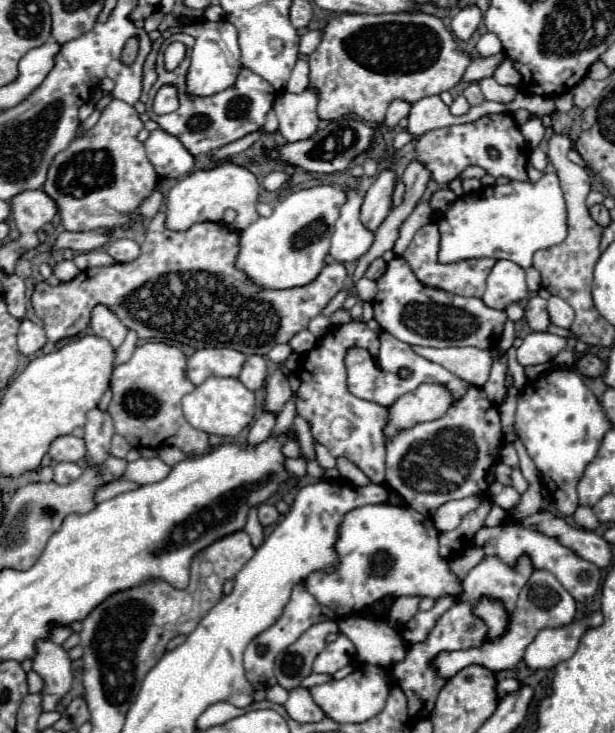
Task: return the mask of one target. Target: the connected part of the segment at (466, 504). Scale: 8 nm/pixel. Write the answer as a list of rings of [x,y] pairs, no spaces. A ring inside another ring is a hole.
[[[476,493],[472,497],[466,497],[466,499],[460,499],[460,501],[448,501],[444,503],[436,515],[434,515],[434,525],[438,531],[452,531],[460,525],[462,517],[470,511],[474,511],[482,501],[486,499],[484,493]]]

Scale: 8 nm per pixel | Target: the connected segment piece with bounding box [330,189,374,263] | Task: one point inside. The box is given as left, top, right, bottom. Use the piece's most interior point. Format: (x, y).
(351, 239)

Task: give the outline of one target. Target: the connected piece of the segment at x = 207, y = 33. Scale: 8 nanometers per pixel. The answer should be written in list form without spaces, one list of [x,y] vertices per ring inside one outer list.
[[[206,19],[202,21],[194,21],[190,25],[182,25],[182,27],[176,27],[176,29],[168,29],[166,31],[166,37],[170,37],[172,33],[188,33],[196,39],[196,45],[192,49],[192,65],[188,69],[188,93],[190,95],[198,95],[198,97],[206,97],[206,95],[214,95],[218,91],[224,91],[228,89],[242,65],[240,65],[240,47],[238,47],[238,33],[236,33],[236,27],[228,21],[216,21],[216,23],[210,23]]]

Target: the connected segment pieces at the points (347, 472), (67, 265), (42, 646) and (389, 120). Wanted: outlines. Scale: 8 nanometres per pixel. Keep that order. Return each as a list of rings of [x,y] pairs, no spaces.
[[[344,457],[338,459],[338,469],[340,469],[340,477],[356,487],[364,487],[370,483],[368,477],[364,477],[364,473],[360,473],[360,469],[356,469],[356,465],[352,465],[350,461],[344,461]]]
[[[62,261],[54,267],[54,275],[60,279],[60,281],[70,281],[72,277],[76,277],[80,271],[78,267],[74,265],[74,261]]]
[[[38,641],[36,657],[34,657],[34,671],[44,681],[44,689],[40,691],[42,709],[54,711],[72,687],[72,673],[70,673],[72,661],[68,653],[52,641]]]
[[[400,99],[392,101],[392,105],[388,107],[388,113],[386,113],[386,119],[384,119],[384,127],[386,127],[386,129],[398,127],[400,119],[408,117],[408,111],[410,111],[410,103],[400,101]]]

